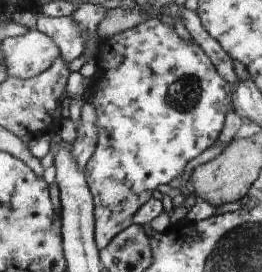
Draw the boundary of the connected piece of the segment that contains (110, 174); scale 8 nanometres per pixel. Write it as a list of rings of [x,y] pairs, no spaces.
[[[159,17],[147,20],[137,27],[118,33],[108,40],[100,39],[97,45],[97,57],[95,60],[97,61],[97,72],[93,75],[93,78],[97,87],[95,88],[96,92],[93,98],[93,104],[98,111],[98,147],[95,155],[86,167],[86,178],[94,197],[94,214],[97,221],[95,228],[96,242],[102,250],[114,240],[114,237],[117,236],[118,233],[121,233],[134,223],[135,214],[153,197],[153,193],[157,191],[157,187],[169,185],[171,181],[179,179],[179,177],[185,173],[187,163],[189,163],[191,159],[195,159],[195,157],[201,155],[205,149],[209,149],[211,145],[215,145],[215,141],[219,139],[219,135],[221,135],[221,131],[223,131],[227,111],[233,111],[234,89],[233,85],[219,73],[216,65],[199,44],[187,45],[187,43],[177,35],[175,27],[161,23]]]

